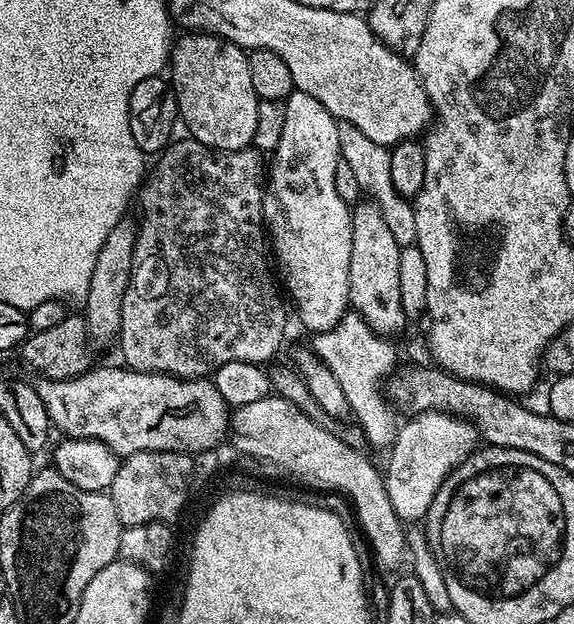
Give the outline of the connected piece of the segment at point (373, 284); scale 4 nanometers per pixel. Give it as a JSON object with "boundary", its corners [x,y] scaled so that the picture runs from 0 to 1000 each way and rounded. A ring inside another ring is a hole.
{"boundary":[[[645,319],[627,321],[611,335],[611,407],[608,409],[610,494],[643,518],[662,540],[695,534],[709,514],[702,497],[702,438],[695,433],[699,397],[685,383],[664,333]]]}

